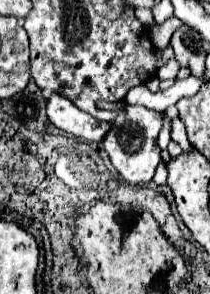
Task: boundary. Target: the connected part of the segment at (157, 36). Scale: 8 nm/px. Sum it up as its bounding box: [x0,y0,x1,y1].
[149,16,183,48]

